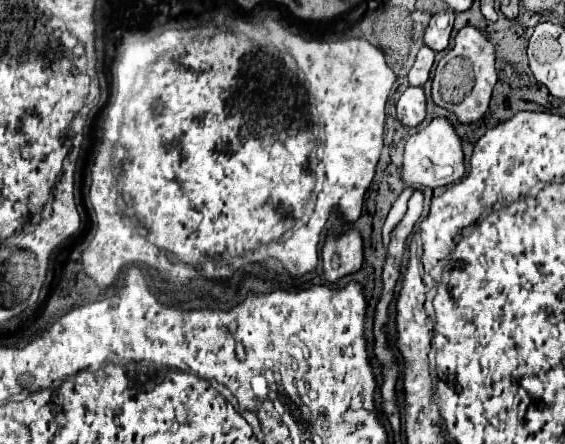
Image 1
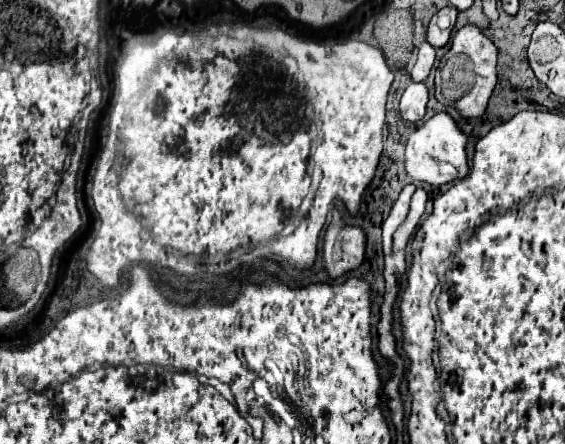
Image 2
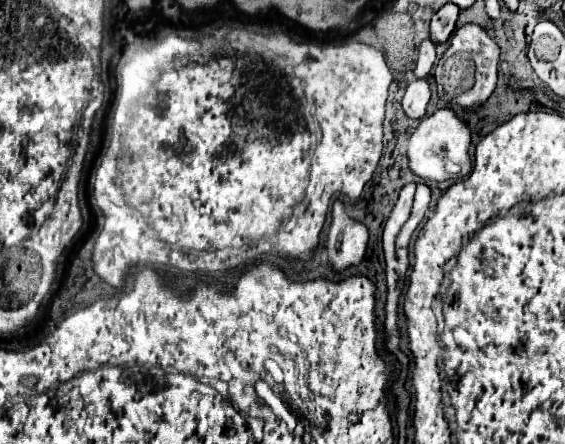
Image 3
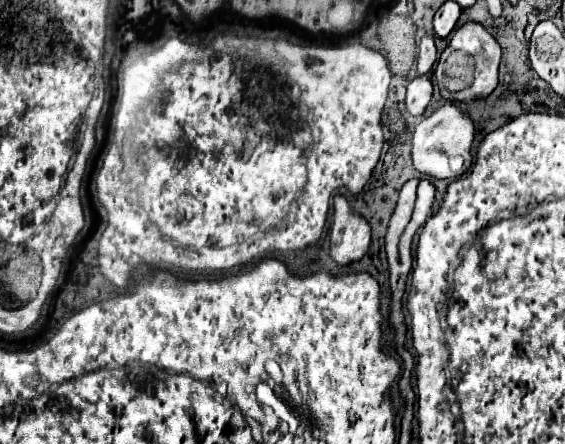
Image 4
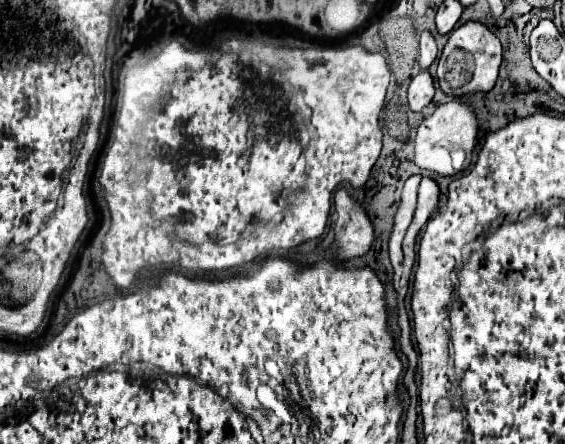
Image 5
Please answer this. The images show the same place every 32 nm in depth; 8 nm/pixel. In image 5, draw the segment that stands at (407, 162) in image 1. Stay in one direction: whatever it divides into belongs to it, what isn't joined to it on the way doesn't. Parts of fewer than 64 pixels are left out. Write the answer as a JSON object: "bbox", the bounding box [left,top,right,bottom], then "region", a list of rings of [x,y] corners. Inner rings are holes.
{"bbox":[414,98,478,176],"region":[[[452,98],[450,102],[438,106],[432,116],[424,118],[422,124],[416,128],[416,138],[414,138],[414,164],[422,170],[440,174],[440,176],[454,176],[462,170],[468,168],[472,148],[476,144],[476,134],[478,134],[478,120],[468,104],[462,100]],[[452,150],[462,150],[464,152],[464,162],[462,168],[456,170],[452,164]]]}

